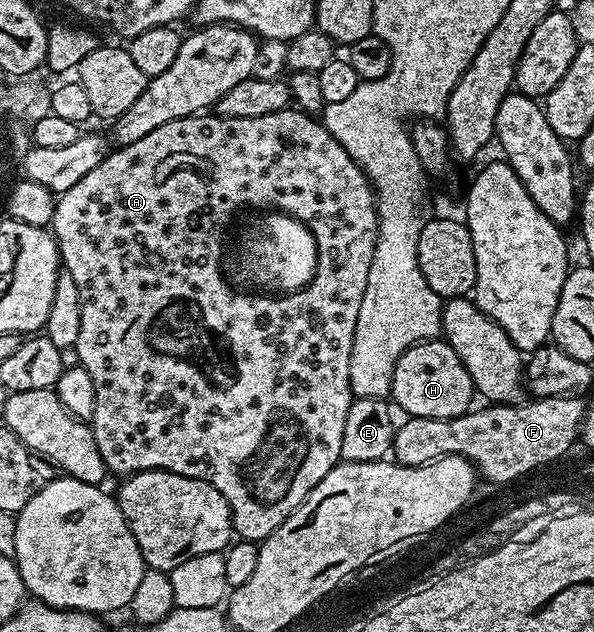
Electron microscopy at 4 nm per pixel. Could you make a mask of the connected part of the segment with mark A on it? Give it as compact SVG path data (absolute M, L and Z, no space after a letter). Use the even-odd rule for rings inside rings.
M287 108L280 112L268 112L264 116L252 116L251 118L206 117L210 116L191 116L180 120L172 120L168 124L160 124L160 128L156 128L156 132L148 132L148 136L144 136L127 146L118 146L111 149L102 162L96 164L96 168L92 168L92 172L88 172L88 176L84 176L84 180L72 184L72 188L68 188L62 194L57 195L54 203L52 233L54 239L58 242L61 265L68 272L72 272L72 280L76 280L76 288L80 288L80 336L76 349L82 362L81 366L88 372L88 376L92 376L92 388L96 388L96 412L92 419L92 429L96 436L96 448L100 448L100 456L104 460L107 471L111 475L129 476L139 474L142 470L167 470L168 472L176 472L180 476L210 482L212 488L216 488L220 492L220 496L224 496L224 500L228 500L228 508L232 512L232 520L234 521L235 535L247 542L261 544L269 534L276 532L276 528L280 528L280 524L284 524L286 517L307 498L312 492L312 488L316 488L316 484L320 484L320 480L324 480L324 476L328 476L331 468L338 465L341 459L344 423L348 420L348 408L354 403L356 397L350 387L350 353L354 343L360 304L364 300L364 288L368 288L368 268L372 268L372 256L376 248L378 208L374 188L367 180L366 173L356 164L356 160L352 160L352 156L348 156L348 152L344 152L342 145L328 133L321 121L317 117L307 114L305 110ZM249 206L254 210L267 209L266 211L271 210L289 214L291 218L296 219L297 222L303 222L310 229L318 249L318 255L316 256L314 274L307 286L303 286L301 290L292 290L289 294L278 294L277 296L263 296L258 292L241 294L240 291L233 290L230 287L229 280L222 275L222 241L226 238L226 229L230 226L230 217L237 210L246 210Z

